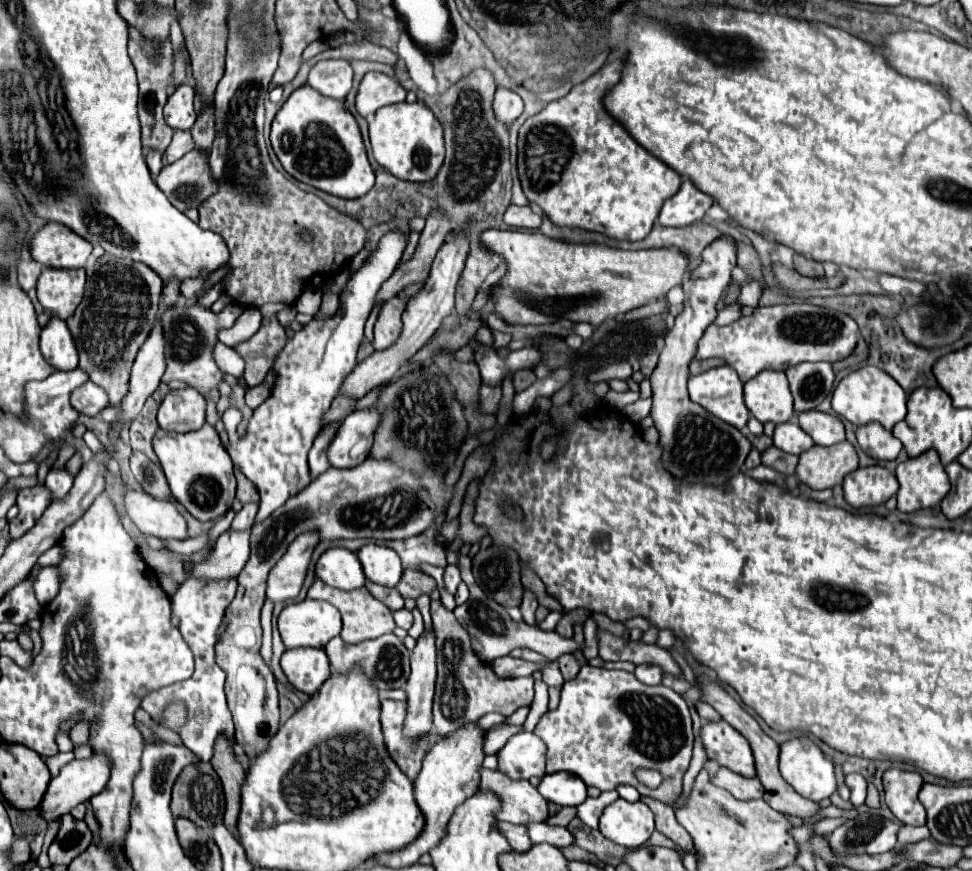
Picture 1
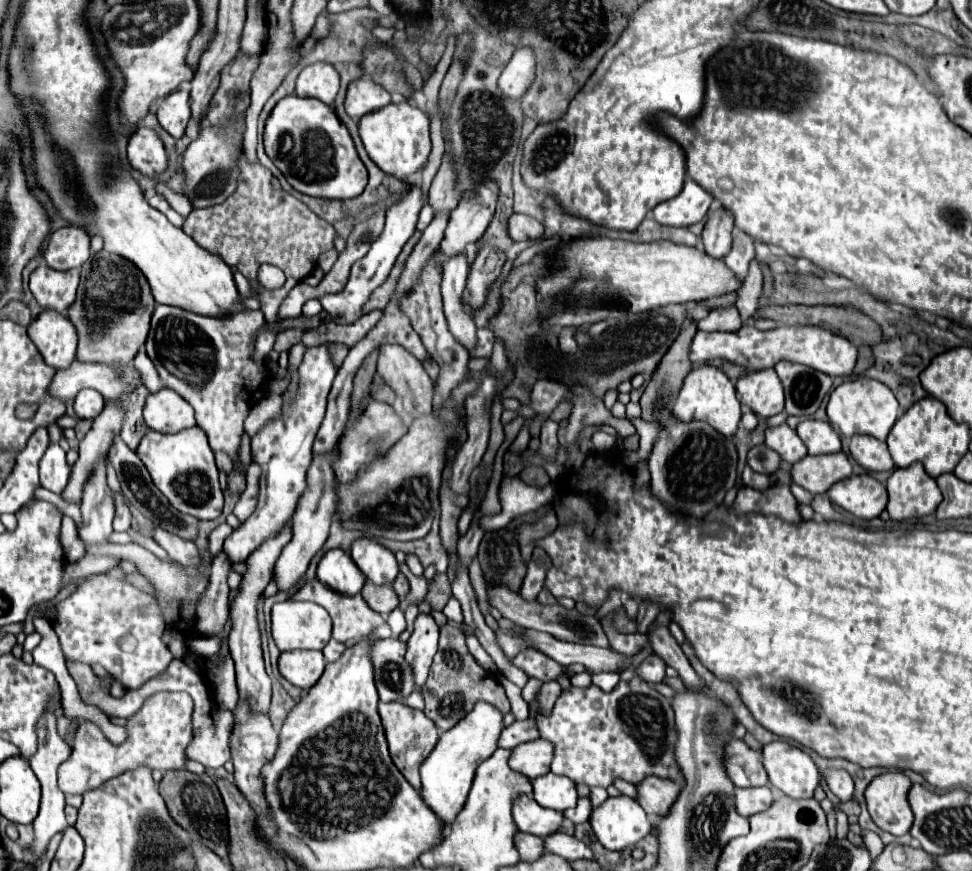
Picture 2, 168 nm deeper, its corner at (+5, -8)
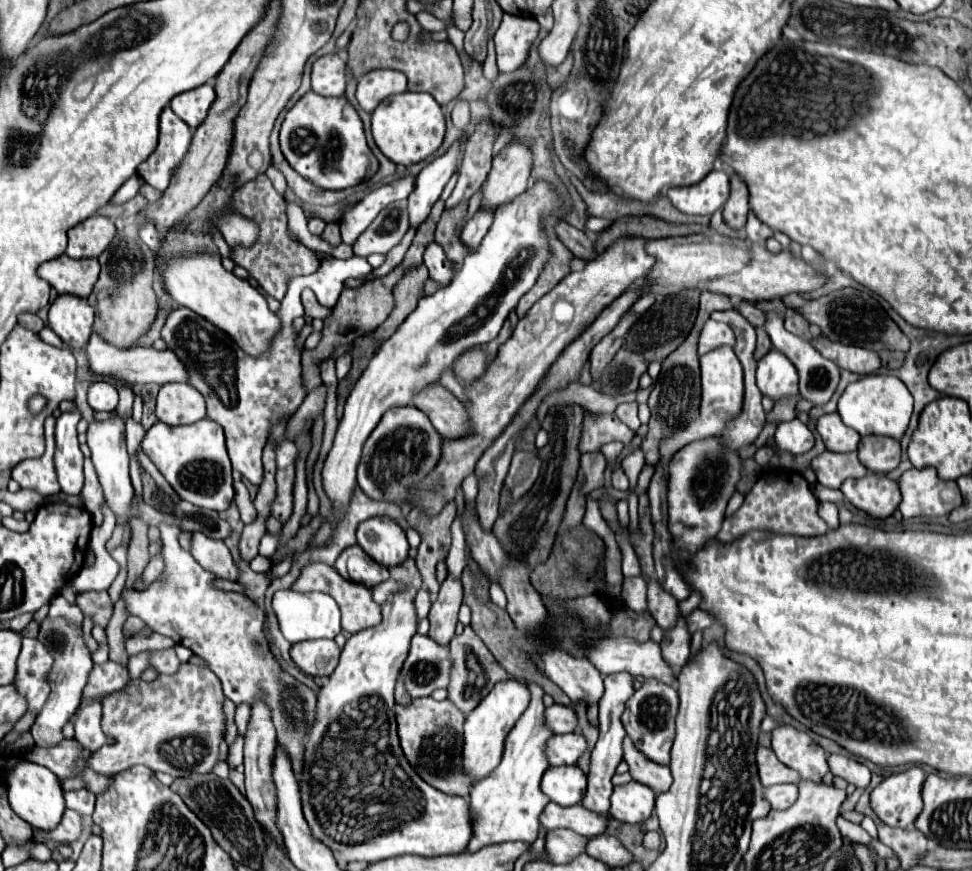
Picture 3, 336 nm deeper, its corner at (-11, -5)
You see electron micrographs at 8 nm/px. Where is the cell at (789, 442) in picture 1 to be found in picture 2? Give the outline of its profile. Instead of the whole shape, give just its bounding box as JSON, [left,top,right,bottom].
[764,424,806,464]

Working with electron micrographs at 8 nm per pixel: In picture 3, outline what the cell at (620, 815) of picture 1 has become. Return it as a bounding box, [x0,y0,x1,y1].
[610,781,654,825]

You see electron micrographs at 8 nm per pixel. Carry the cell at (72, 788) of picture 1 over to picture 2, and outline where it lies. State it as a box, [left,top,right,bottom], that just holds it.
[58,692,194,794]

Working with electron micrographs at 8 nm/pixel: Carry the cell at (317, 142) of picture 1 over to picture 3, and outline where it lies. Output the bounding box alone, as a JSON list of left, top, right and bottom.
[280,91,380,189]

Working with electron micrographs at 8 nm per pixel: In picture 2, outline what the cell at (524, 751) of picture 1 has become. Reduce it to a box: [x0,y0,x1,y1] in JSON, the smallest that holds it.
[510,738,554,778]

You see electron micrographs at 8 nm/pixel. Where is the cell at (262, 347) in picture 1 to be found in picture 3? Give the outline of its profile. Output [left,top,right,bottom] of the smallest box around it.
[354,201,408,257]

